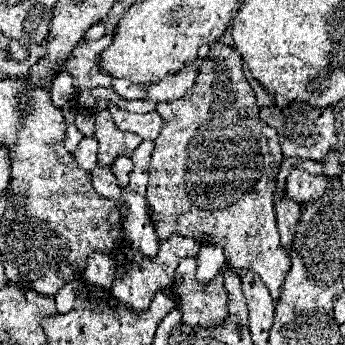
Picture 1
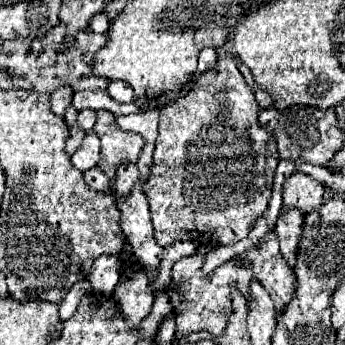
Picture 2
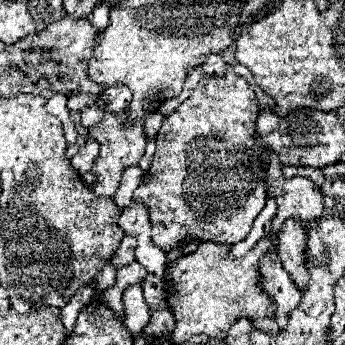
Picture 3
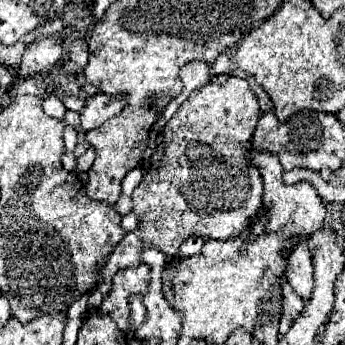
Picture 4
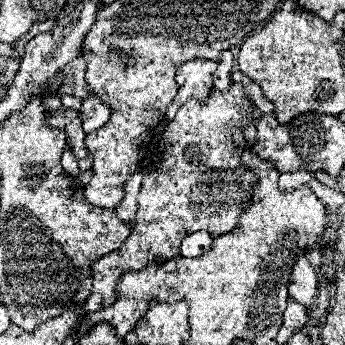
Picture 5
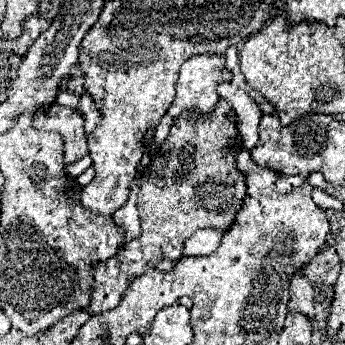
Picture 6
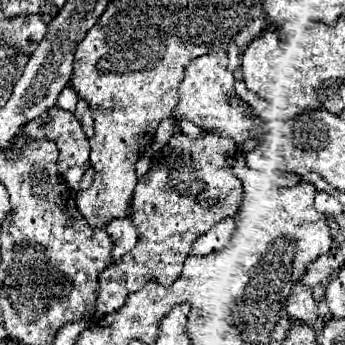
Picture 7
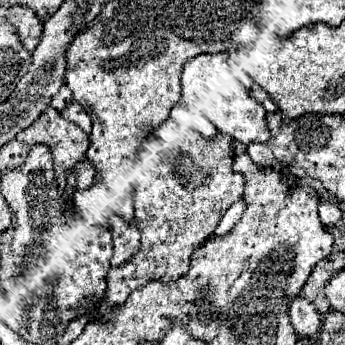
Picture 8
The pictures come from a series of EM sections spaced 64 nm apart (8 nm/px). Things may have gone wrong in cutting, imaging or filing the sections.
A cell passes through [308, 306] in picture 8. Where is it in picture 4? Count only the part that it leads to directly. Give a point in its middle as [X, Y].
[300, 267]

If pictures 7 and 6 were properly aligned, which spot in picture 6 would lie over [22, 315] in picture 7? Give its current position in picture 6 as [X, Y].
[23, 311]

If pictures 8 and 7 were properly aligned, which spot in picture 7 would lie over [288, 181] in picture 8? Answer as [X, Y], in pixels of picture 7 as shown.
[285, 181]

